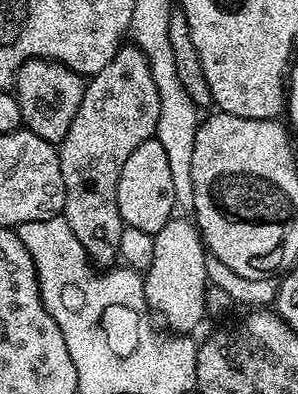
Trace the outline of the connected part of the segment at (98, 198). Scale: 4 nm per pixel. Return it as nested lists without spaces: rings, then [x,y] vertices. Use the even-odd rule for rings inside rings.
[[[123,44],[108,66],[101,68],[101,72],[90,75],[83,87],[81,108],[77,108],[77,116],[73,116],[69,132],[65,132],[65,140],[58,143],[61,180],[65,180],[65,208],[62,217],[66,218],[69,228],[73,228],[73,236],[81,240],[81,248],[85,248],[88,258],[96,267],[111,268],[116,265],[124,229],[121,212],[117,208],[117,180],[121,180],[121,168],[125,168],[125,160],[129,160],[133,148],[155,137],[160,112],[161,104],[155,77],[151,74],[151,63],[139,51],[138,46]]]

